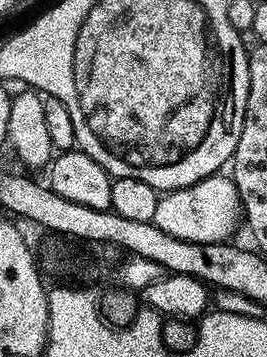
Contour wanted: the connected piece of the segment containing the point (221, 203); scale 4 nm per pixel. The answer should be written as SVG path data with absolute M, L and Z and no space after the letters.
M208 174L187 188L176 188L159 195L153 224L172 238L193 244L220 244L231 239L234 226L240 220L240 201L233 179L229 175Z

